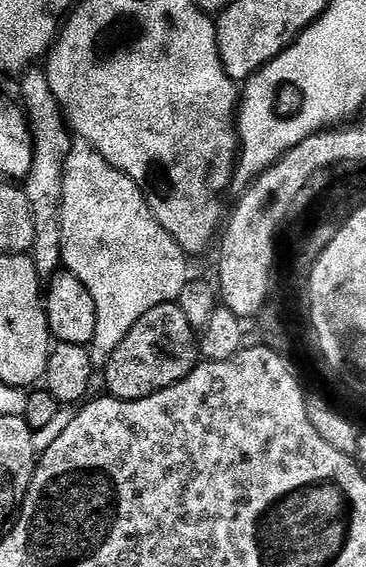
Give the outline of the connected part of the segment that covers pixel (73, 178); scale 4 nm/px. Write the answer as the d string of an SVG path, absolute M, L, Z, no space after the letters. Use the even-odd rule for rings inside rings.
M72 150L63 164L62 266L89 289L93 305L97 305L93 355L103 361L129 337L129 329L149 309L178 300L189 282L189 259L155 219L144 188L98 151L83 150L87 151Z

